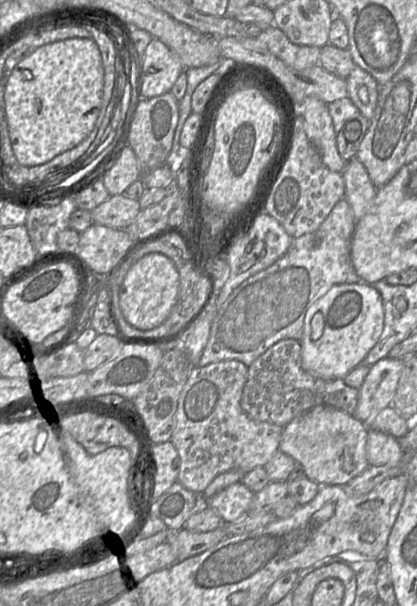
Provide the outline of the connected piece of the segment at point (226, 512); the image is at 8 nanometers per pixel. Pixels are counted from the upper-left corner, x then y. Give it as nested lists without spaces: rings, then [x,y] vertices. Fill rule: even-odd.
[[[237,482],[204,500],[204,505],[211,507],[222,522],[232,522],[247,514],[253,497],[254,493],[248,487]]]

